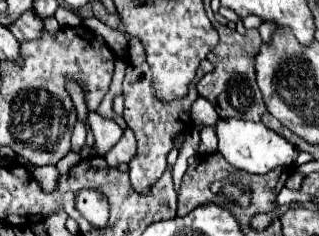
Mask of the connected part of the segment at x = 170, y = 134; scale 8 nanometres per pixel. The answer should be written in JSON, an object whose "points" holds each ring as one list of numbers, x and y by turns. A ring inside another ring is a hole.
{"points":[[136,37,128,41,128,57,126,57,126,77,124,77,124,119,128,127,134,131,136,141,138,141,138,151,134,161,128,163,130,167,130,181,132,187,140,193,146,193,164,173,166,169,166,157,170,149,174,147,174,139,182,135,190,127,190,107,192,101,198,97,196,93,196,79,189,85,189,93,180,101,164,103,160,101,154,91,152,91,152,75,142,51,142,45],[181,111,181,115,180,115]]}

